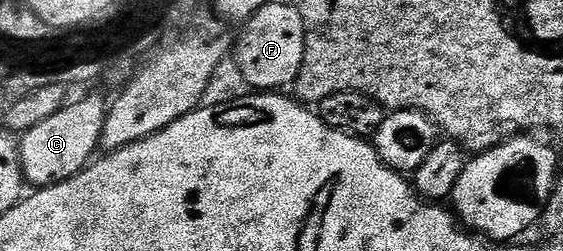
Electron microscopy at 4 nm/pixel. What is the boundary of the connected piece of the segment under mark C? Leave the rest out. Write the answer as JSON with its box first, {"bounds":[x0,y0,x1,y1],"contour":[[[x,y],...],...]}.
{"bounds":[20,96,107,188],"contour":[[[88,96],[78,102],[74,100],[54,116],[21,135],[20,163],[25,181],[31,187],[39,188],[62,183],[80,174],[91,163],[99,149],[107,107],[107,101],[104,102],[98,96]]]}

